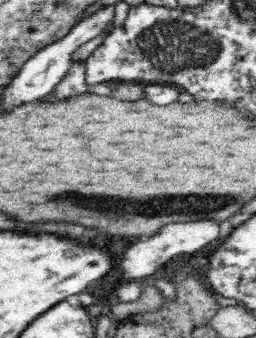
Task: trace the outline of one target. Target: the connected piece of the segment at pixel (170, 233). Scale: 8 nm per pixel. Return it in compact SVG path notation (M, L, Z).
M201 219L201 221L189 221L189 223L171 223L152 236L145 237L141 241L137 241L135 245L131 245L125 253L122 269L124 271L124 280L147 279L149 275L157 271L162 265L168 265L171 261L191 256L199 252L203 247L210 245L212 241L219 239L221 235L220 221L215 219Z

